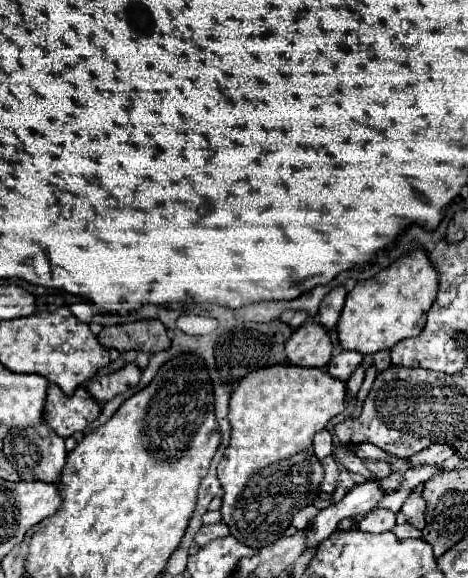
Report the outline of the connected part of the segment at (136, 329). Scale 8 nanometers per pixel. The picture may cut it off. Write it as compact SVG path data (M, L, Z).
M141 320L133 324L105 326L99 332L99 342L119 352L137 350L147 354L157 354L171 346L167 328L159 320Z

